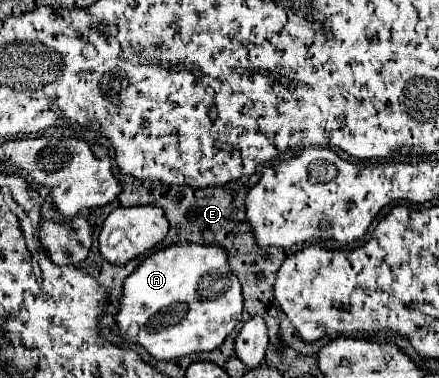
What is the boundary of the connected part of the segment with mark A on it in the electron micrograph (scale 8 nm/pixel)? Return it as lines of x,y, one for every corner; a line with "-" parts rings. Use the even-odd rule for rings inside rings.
176,243
166,249
152,253
140,263
140,267
124,281
124,295
120,301
120,311
116,323
120,335
144,347
154,359
178,359
184,355
218,349
224,339
240,323
242,315
242,285
234,273
230,273
228,251
218,245
198,245
198,243

